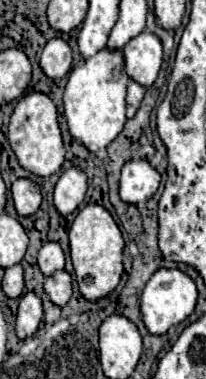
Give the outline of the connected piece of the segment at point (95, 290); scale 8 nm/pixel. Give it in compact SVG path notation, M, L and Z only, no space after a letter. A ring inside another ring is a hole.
M86 205L76 215L70 229L70 259L74 265L78 289L86 301L98 301L110 295L122 277L122 233L112 215L102 205Z

